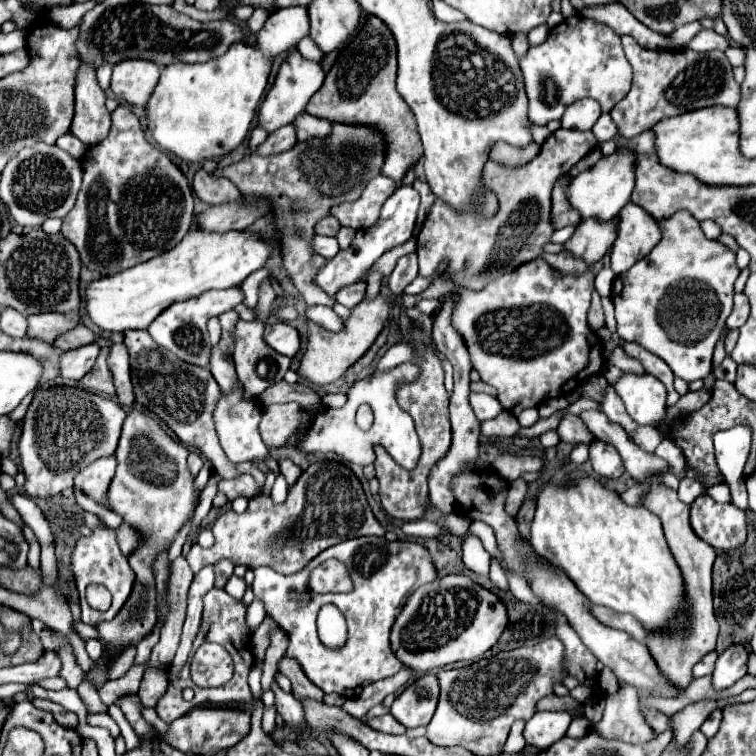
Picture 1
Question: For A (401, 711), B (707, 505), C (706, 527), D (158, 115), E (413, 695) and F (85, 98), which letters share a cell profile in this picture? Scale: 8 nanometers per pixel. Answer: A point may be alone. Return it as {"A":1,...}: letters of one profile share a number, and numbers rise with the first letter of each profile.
{"A":1,"B":2,"C":2,"D":3,"E":1,"F":4}

